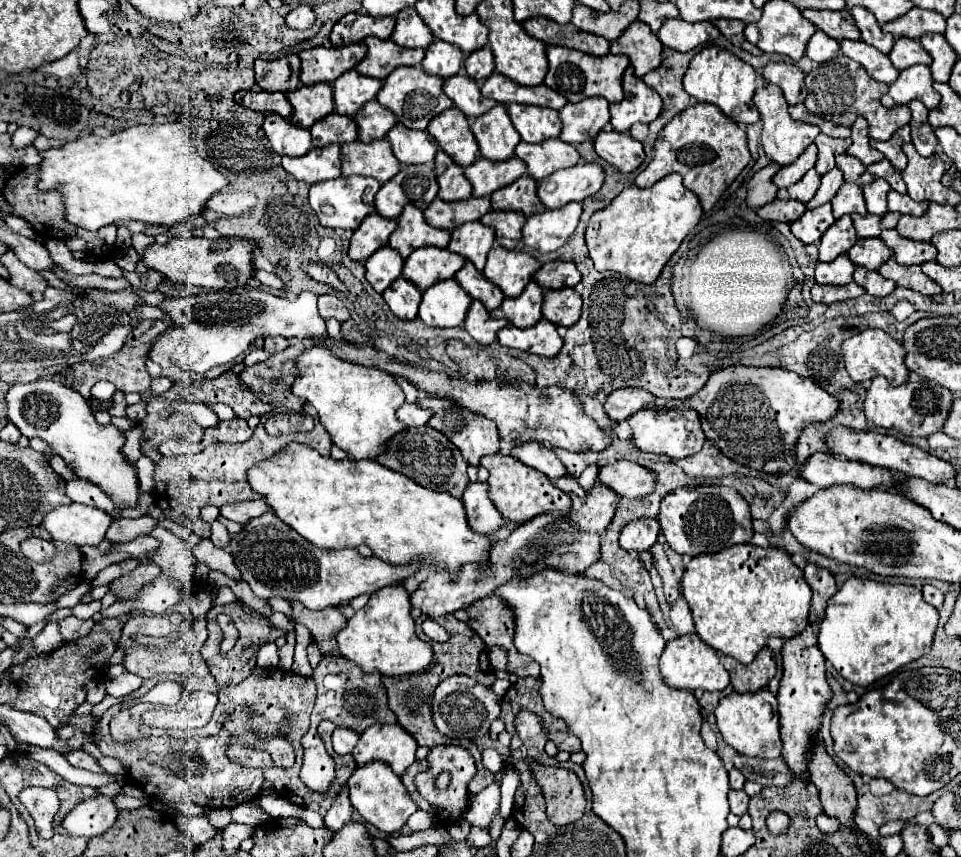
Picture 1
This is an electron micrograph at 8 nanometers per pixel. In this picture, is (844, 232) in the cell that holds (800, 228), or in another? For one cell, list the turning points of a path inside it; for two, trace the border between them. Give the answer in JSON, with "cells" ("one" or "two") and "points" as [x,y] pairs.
{"cells":"two","points":[[817,244],[823,237],[823,234],[825,234],[825,232],[836,222],[836,219]]}

